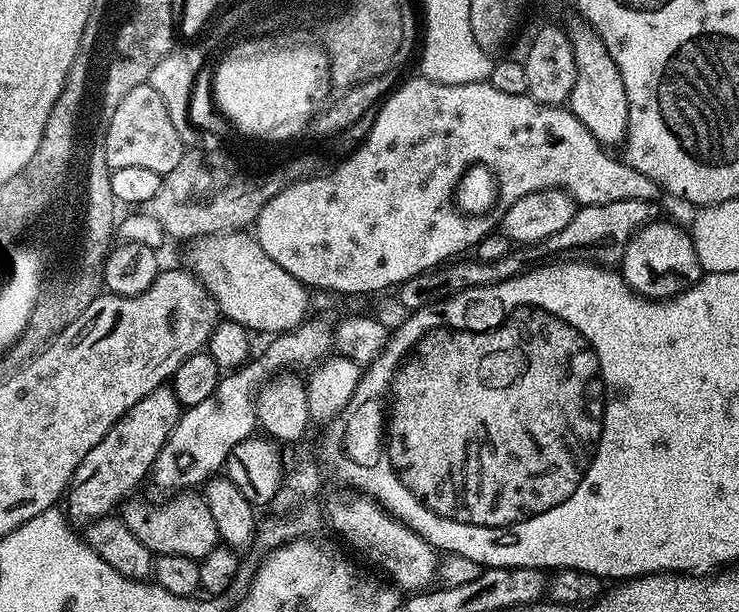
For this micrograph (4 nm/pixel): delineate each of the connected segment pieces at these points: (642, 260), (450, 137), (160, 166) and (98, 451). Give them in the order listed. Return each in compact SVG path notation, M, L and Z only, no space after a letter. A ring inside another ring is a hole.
M659 218L643 224L630 238L630 242L624 251L624 259L618 265L624 280L639 296L647 296L649 300L670 300L680 292L693 288L702 275L702 269L698 262L698 254L694 250L694 242L687 231L684 232L676 224L667 224Z
M423 78L408 80L404 85L397 87L388 93L386 99L379 105L375 113L376 121L372 124L372 129L368 132L368 137L353 150L352 156L348 156L336 169L325 171L323 174L311 176L308 180L303 180L297 184L291 184L286 190L274 194L266 206L258 214L254 225L254 235L256 241L290 274L299 284L303 284L309 290L321 288L324 292L345 292L348 296L356 296L359 292L380 292L395 289L397 286L405 284L410 278L414 278L423 272L431 272L459 257L467 250L475 249L484 236L494 232L499 220L518 202L518 198L526 198L526 194L534 194L538 190L547 188L563 188L564 191L572 195L577 205L605 204L606 202L626 202L627 200L655 201L658 185L642 170L634 170L634 166L625 164L623 159L611 156L611 151L606 150L605 145L599 144L578 122L578 118L569 112L567 107L554 104L539 104L533 96L518 94L505 94L503 90L494 90L490 83L483 84L443 84ZM484 168L492 171L492 176L496 179L496 197L492 200L492 209L484 212Z
M148 83L134 86L122 102L114 110L114 116L105 130L106 162L110 168L122 166L146 166L146 170L154 170L154 174L165 176L178 162L182 162L186 145L174 130L174 122L166 111L166 102Z
M161 386L150 390L142 402L134 402L134 406L114 422L106 438L82 458L78 470L72 475L72 483L66 492L66 516L73 525L90 525L109 515L116 503L127 501L135 493L132 491L151 473L152 463L158 458L162 446L166 446L166 438L170 438L174 426L178 426L181 411L182 405L171 386Z

